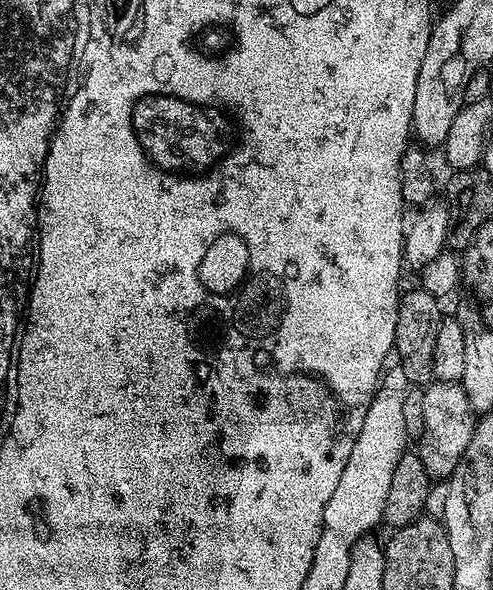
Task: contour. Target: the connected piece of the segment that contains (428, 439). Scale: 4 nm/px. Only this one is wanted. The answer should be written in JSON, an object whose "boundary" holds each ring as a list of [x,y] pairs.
{"boundary":[[[434,380],[421,389],[422,394],[422,431],[423,440],[416,445],[419,458],[424,462],[432,478],[449,478],[462,460],[464,450],[470,441],[472,420],[468,394],[464,394],[461,383],[453,384]]]}

